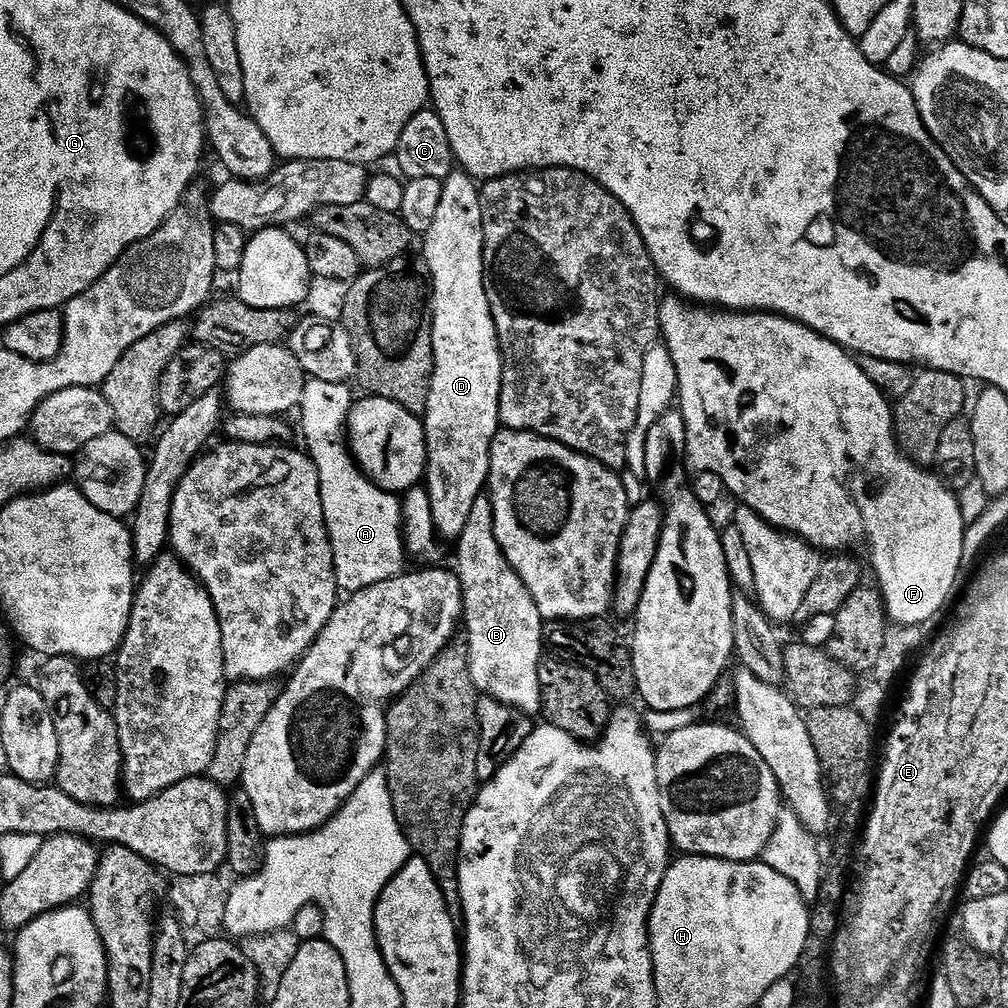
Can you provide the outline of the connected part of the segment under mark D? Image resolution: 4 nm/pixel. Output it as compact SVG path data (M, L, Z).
M453 170L449 176L443 180L442 202L438 202L438 214L434 217L434 226L423 237L424 240L424 260L428 263L426 267L427 275L430 277L430 311L432 314L432 349L434 350L434 366L432 367L432 385L428 395L428 405L422 413L422 423L424 426L424 441L428 451L428 464L424 468L424 480L430 506L432 507L432 517L437 533L445 541L455 542L460 539L462 530L466 526L466 518L470 518L470 509L479 496L485 495L488 483L488 474L491 470L490 456L491 444L495 440L497 432L502 428L500 422L500 391L502 390L502 370L504 363L500 357L500 343L496 327L490 314L490 306L486 302L486 290L484 289L484 263L482 254L484 253L484 235L482 234L482 206L480 205L480 188L477 181L473 180L467 172L463 170Z

